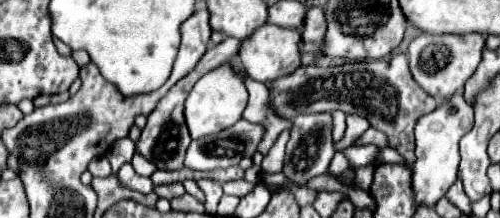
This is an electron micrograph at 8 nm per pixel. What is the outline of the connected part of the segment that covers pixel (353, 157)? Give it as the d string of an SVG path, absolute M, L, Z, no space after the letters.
M351 145L351 147L343 149L341 153L347 157L349 165L351 165L353 169L357 169L357 167L361 167L361 165L371 163L371 161L375 159L375 153L377 153L377 151L379 151L379 147L375 147L375 145L365 145L365 147L355 147L355 145Z

